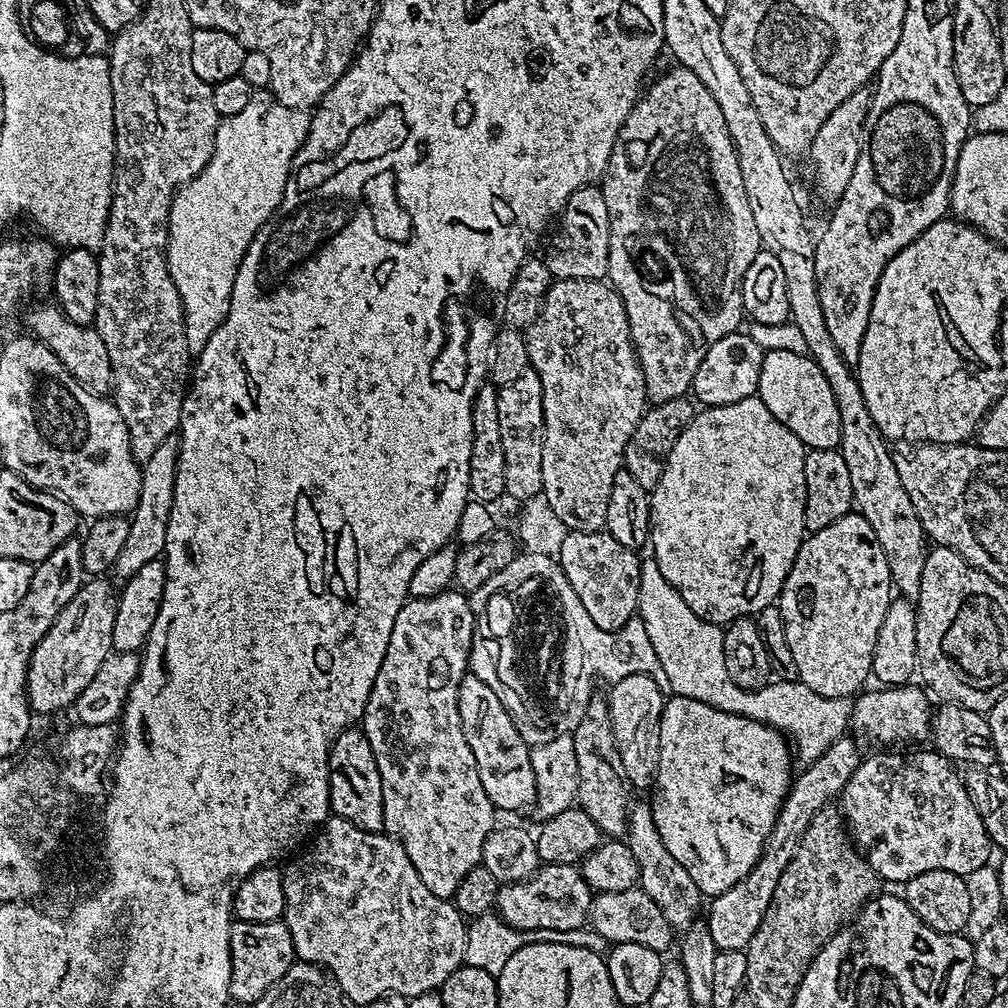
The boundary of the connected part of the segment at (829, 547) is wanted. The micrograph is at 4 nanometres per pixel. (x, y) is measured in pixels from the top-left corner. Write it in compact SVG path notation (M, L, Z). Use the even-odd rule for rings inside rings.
M849 514L838 518L838 522L830 522L826 530L811 533L801 544L778 597L784 619L784 640L800 683L830 698L855 697L865 687L864 679L869 679L875 639L893 599L894 585L886 554L882 554L874 526L870 526L864 516ZM836 608L860 608L860 612L868 612L868 620L860 624L860 668L816 668L820 656L828 660L828 652L836 652L836 640L828 640L828 636L836 636L836 632L828 632L828 628L852 628L852 620L844 624ZM808 664L812 664L812 668L808 668Z

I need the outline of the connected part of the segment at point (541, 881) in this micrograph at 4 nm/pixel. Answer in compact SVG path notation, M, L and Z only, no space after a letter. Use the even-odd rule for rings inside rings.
M544 864L522 882L501 885L495 907L499 916L517 930L568 931L585 925L594 894L579 869L572 864Z

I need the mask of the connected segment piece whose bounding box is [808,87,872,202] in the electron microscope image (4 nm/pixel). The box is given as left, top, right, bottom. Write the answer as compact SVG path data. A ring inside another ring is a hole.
M867 87L856 90L831 112L830 117L826 118L826 121L818 128L814 142L811 143L808 158L813 163L816 190L820 197L829 202L834 202L844 195L854 167L857 166L858 154L861 152L866 138L871 102L871 91Z

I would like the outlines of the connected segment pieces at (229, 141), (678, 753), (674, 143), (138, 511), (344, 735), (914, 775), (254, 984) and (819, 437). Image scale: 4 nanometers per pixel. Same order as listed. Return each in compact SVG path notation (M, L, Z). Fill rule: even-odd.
M271 90L253 91L250 102L239 114L225 116L216 126L216 148L206 168L189 184L176 189L168 215L168 273L184 307L184 333L189 353L199 354L210 334L218 330L230 310L230 294L238 266L258 230L276 213L282 202L288 171L300 143L310 130L311 115L305 109L285 106Z
M675 694L669 695L664 701L664 709L661 712L658 729L658 749L660 764L656 767L656 779L654 781L656 793L650 797L650 803L654 816L654 826L658 828L658 834L662 834L662 846L666 846L666 850L670 850L670 854L686 869L686 874L690 874L690 878L694 878L700 893L708 898L722 894L726 890L730 890L730 886L734 886L734 882L744 878L762 854L762 846L774 826L778 810L782 806L788 788L792 785L794 779L794 771L792 772L792 764L794 765L793 749L790 747L785 733L776 728L771 728L768 724L726 710L718 710L714 706L706 706L706 702L698 702L694 698Z
M672 66L665 76L660 76L653 82L652 89L647 92L648 89L637 99L636 105L624 119L618 138L614 142L614 150L608 159L608 170L602 180L602 191L610 218L610 258L607 279L622 298L622 306L626 310L630 326L630 338L636 347L636 357L640 363L648 399L652 404L661 404L670 398L685 395L691 389L698 366L702 366L702 358L706 358L706 350L710 350L710 346L714 346L718 338L737 331L745 323L742 278L746 270L750 270L750 262L754 262L756 255L761 252L762 245L758 226L754 226L754 214L750 214L750 202L746 202L746 186L742 186L742 170L738 166L736 147L730 130L726 130L726 118L722 118L722 110L718 110L718 102L714 102L714 94L706 90L698 74L683 66Z
M168 434L160 440L157 450L150 458L143 461L140 469L142 486L136 508L130 514L130 531L126 543L122 545L122 554L118 554L118 562L114 569L114 576L120 582L129 580L146 562L163 557L166 546L166 526L170 518L170 506L174 500L174 478L176 477L176 463L180 441L175 435Z
M356 726L346 728L336 735L336 741L328 755L328 803L337 816L354 822L354 826L367 832L384 832L384 807L382 806L382 778L378 774L378 762L374 762L374 750L366 734Z
M880 750L877 756L865 755L858 766L858 770L854 770L850 782L846 782L844 791L838 797L838 808L846 821L847 831L854 841L855 847L859 849L864 859L875 870L877 877L881 881L899 880L899 882L905 882L914 878L915 875L922 874L928 870L948 870L953 871L956 875L966 877L974 870L978 870L983 864L989 863L990 857L988 855L994 852L994 845L988 839L986 826L983 825L982 818L979 816L979 810L976 808L975 802L967 790L965 777L960 772L959 774L956 773L956 769L958 769L957 765L953 761L945 756L941 756L935 750L912 752L909 756L903 756L900 750Z
M283 919L271 920L270 922L246 922L236 920L230 930L230 990L229 997L244 1006L250 1006L274 982L278 982L290 970L297 959L294 950L294 942L290 938L290 930Z
M767 349L759 371L757 396L770 414L795 434L807 449L839 447L842 434L838 404L834 402L825 374L810 356L796 351Z

